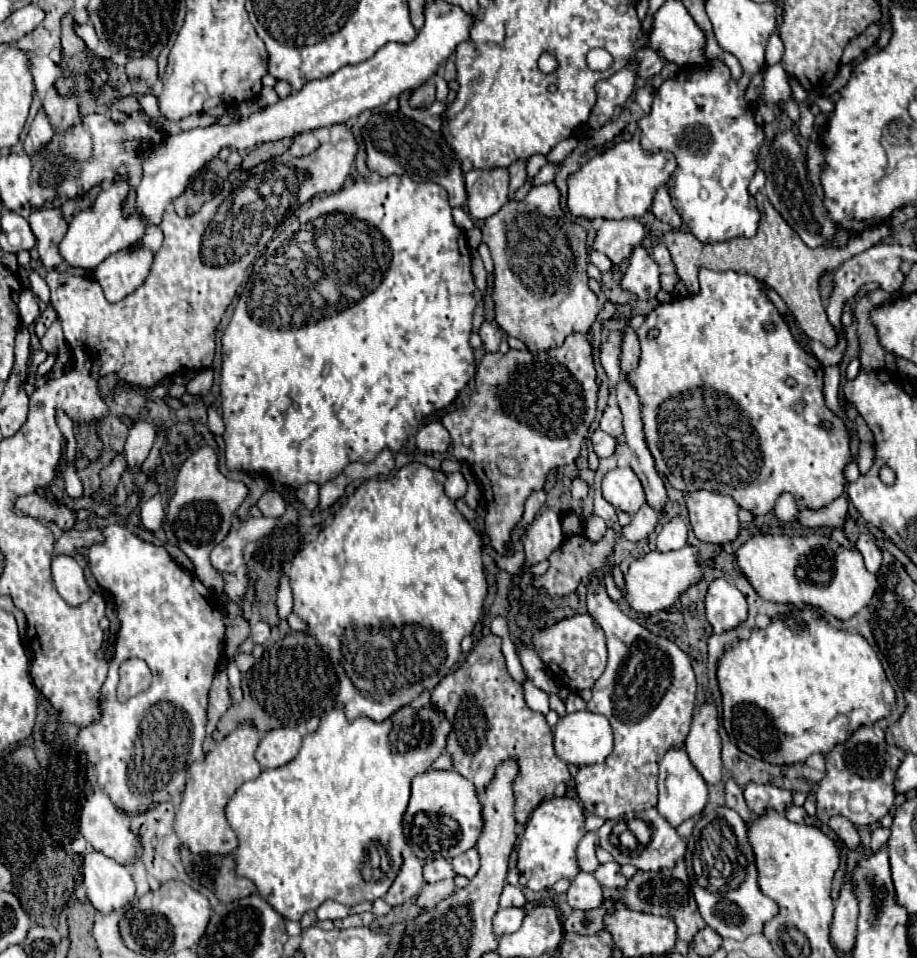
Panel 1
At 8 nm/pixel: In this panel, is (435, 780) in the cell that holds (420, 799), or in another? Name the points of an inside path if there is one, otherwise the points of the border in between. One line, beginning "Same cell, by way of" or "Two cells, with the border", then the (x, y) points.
Same cell, by way of (430, 792)

